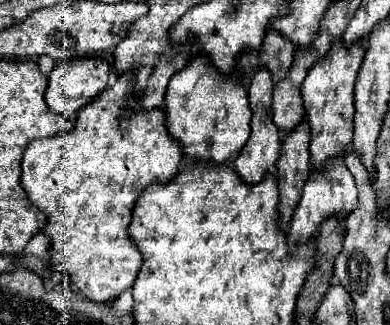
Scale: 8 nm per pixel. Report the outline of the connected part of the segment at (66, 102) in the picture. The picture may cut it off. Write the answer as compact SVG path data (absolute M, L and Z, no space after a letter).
M95 54L90 56L80 56L80 58L70 58L70 60L62 60L56 62L48 80L48 88L46 88L46 104L50 106L50 110L62 114L64 118L74 118L76 112L90 104L96 96L100 96L106 86L108 86L108 74L110 74L110 64L107 60Z

